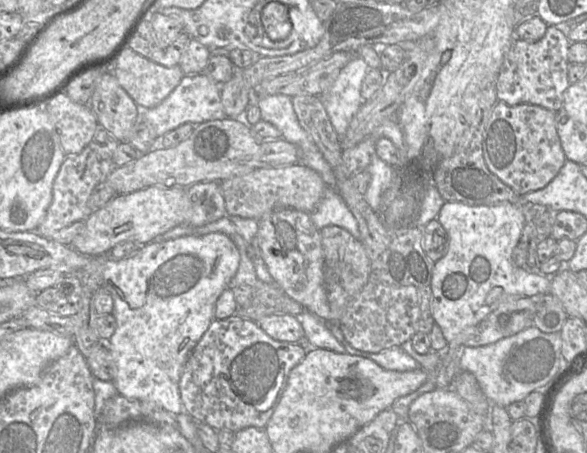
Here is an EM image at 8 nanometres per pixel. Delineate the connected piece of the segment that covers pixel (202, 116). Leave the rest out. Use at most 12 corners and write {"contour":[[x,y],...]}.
{"contour":[[184,75],[140,116],[158,138],[223,116],[221,85]]}

